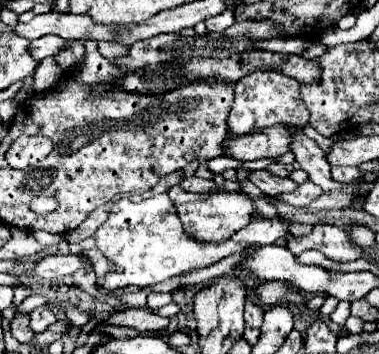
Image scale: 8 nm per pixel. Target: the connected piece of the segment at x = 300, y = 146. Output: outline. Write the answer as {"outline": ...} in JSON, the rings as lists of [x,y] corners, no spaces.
{"outline":[[[292,127],[294,137],[292,137],[292,153],[296,161],[300,163],[300,169],[308,173],[308,179],[322,187],[324,191],[332,191],[338,187],[344,187],[342,183],[334,181],[330,177],[330,165],[326,163],[324,151],[316,145],[316,141],[308,139],[300,127]]]}

